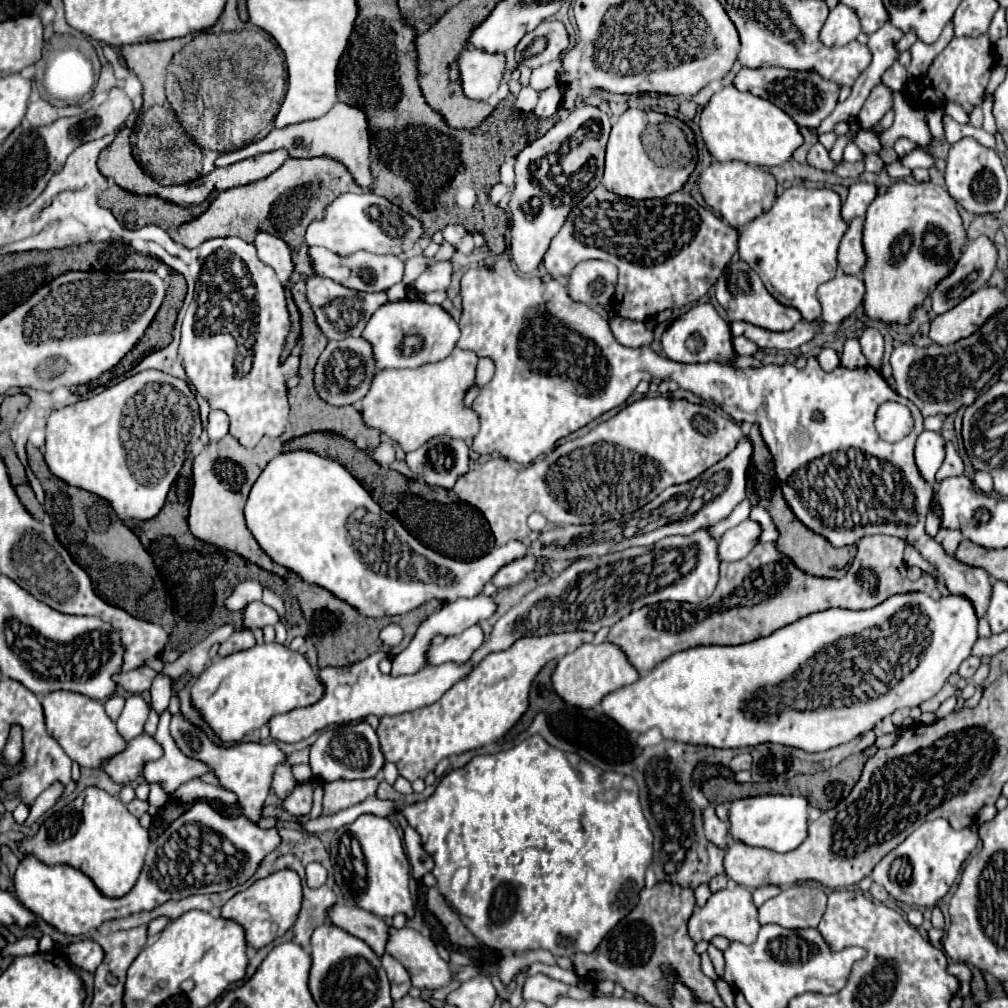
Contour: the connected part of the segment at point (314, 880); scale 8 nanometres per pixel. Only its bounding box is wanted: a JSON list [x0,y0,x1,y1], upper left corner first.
[305,862,327,888]

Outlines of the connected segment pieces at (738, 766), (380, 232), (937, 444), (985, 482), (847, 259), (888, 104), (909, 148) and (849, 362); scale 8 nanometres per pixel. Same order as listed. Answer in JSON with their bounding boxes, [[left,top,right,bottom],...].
[[729,752,751,772],[307,192,421,256],[915,432,945,482],[975,472,993,494],[837,218,865,276],[857,84,893,132],[893,138,919,158],[841,338,861,368]]

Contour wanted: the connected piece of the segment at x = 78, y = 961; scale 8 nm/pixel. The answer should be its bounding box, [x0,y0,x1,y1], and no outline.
[65,940,103,972]

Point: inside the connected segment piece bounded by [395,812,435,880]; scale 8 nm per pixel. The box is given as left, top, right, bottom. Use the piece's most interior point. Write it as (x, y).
(421, 863)

